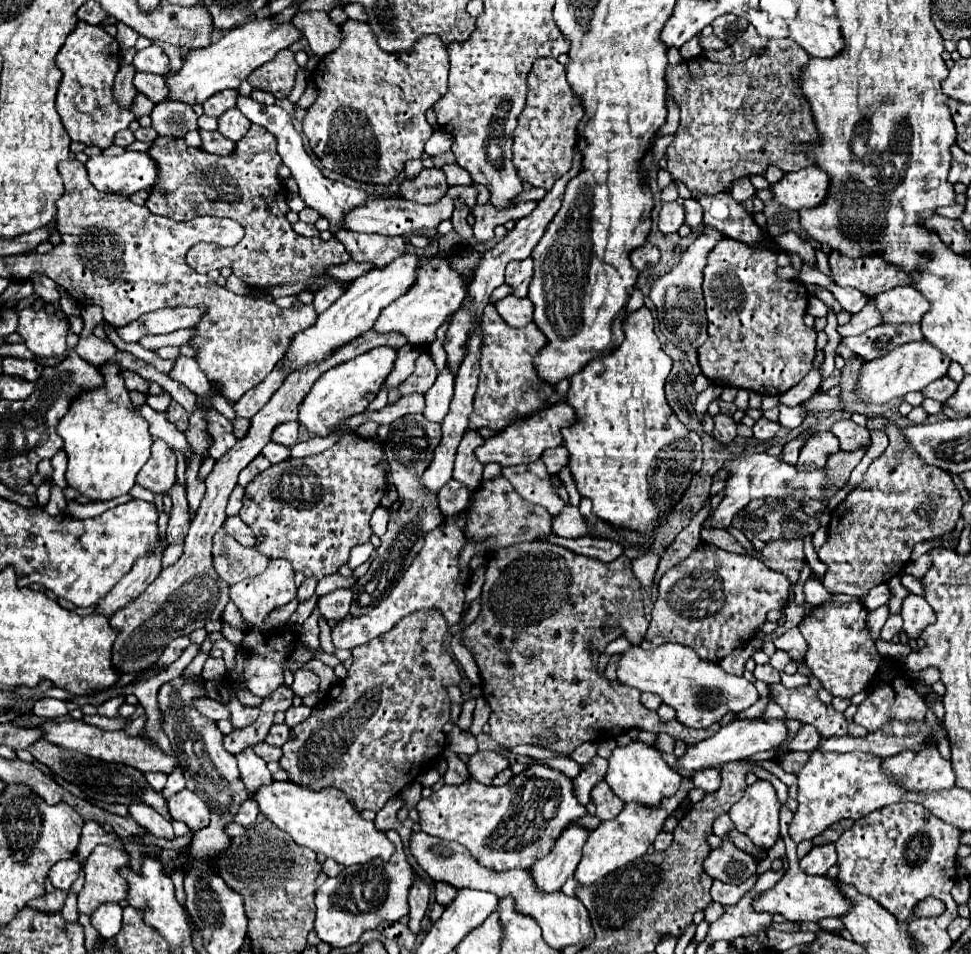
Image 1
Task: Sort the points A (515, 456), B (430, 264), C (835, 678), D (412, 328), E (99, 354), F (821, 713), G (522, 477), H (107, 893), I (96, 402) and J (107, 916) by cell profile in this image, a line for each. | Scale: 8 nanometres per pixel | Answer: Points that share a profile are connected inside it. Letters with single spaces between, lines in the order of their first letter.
A
B D
C
E
F
G
H
I
J

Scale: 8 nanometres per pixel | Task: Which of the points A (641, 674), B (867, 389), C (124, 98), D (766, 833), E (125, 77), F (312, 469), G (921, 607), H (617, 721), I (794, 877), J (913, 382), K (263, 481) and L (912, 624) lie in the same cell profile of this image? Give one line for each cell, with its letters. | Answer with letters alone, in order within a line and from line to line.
A
B J
C E
D
F K
G L
H
I

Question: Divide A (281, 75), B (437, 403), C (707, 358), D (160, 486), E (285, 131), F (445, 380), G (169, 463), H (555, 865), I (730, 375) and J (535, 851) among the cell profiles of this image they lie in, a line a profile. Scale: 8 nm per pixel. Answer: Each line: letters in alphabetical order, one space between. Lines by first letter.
A
B F
C I
D G
E
H
J

